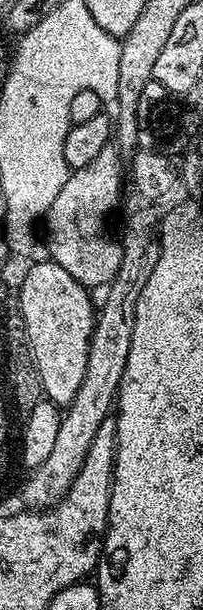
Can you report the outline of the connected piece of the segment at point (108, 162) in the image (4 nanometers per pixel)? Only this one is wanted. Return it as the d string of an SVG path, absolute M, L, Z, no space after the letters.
M116 146L100 150L88 165L70 174L67 185L59 189L59 197L51 201L43 216L43 231L52 262L67 269L67 273L87 289L104 288L119 269L121 244L114 236L113 239L109 236L105 218L121 199L121 159L122 152Z

